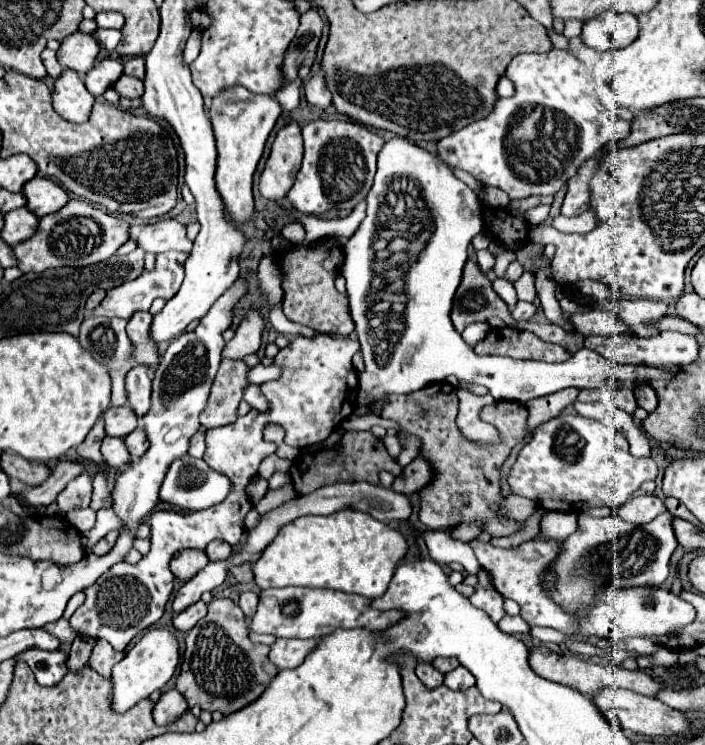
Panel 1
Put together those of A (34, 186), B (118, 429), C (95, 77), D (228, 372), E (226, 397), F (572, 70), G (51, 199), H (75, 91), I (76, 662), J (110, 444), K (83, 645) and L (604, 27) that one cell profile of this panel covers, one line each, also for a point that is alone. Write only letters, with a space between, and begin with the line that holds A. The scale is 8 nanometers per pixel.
A G
B
C
D E
F
H
I K
J
L

